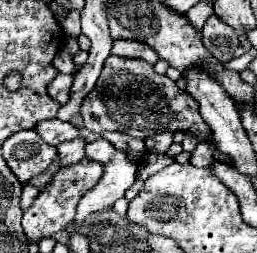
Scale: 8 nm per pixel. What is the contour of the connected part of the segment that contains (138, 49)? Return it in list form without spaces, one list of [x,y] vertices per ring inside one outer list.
[[[119,39],[113,43],[113,49],[111,49],[113,55],[119,55],[119,57],[137,57],[137,59],[143,59],[151,65],[155,65],[159,61],[159,55],[149,49],[149,45],[143,45],[139,41],[127,41],[127,39]]]

